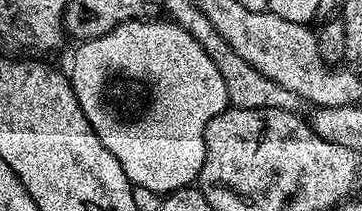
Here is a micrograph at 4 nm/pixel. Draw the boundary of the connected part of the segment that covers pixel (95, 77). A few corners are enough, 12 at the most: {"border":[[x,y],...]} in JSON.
{"border":[[168,18],[76,45],[73,93],[129,183],[196,181],[223,74]]}

